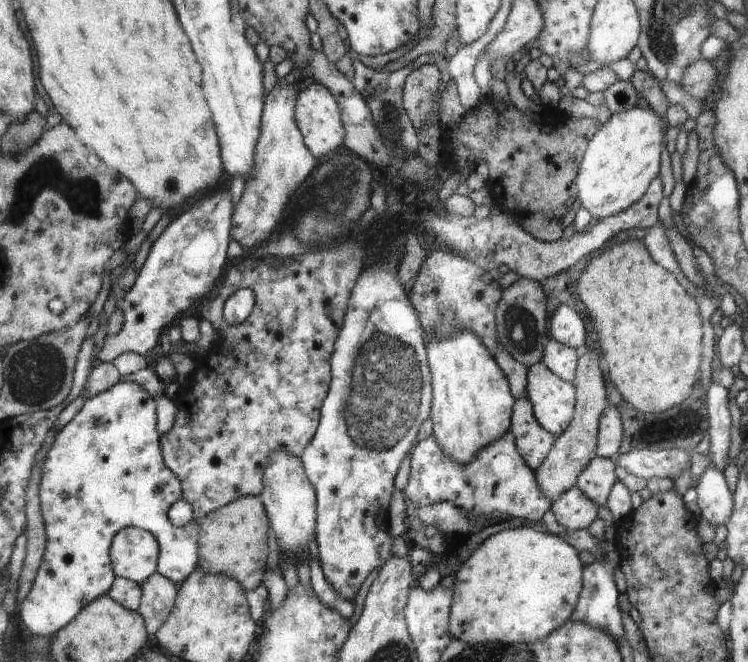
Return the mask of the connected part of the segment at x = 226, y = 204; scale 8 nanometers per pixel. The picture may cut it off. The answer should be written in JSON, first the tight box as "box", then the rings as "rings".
{"box":[98,190,233,363],"rings":[[[229,190],[208,195],[171,222],[154,244],[136,286],[119,304],[125,313],[123,329],[104,340],[98,360],[109,363],[130,352],[144,357],[155,352],[154,348],[160,344],[166,328],[174,324],[178,316],[188,312],[200,298],[211,294],[219,284],[218,280],[228,264],[226,248],[230,242],[230,226],[233,226],[233,219]]]}

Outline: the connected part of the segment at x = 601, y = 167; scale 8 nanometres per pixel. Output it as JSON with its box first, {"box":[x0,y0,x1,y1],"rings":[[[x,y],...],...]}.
{"box":[575,106,664,224],"rings":[[[632,106],[630,110],[612,113],[600,132],[589,142],[588,152],[577,174],[575,182],[578,192],[578,202],[581,208],[590,212],[591,224],[595,224],[602,218],[612,217],[627,210],[634,202],[637,202],[647,192],[652,180],[660,174],[660,157],[664,147],[664,124],[661,118],[655,114],[652,108],[643,109]]]}

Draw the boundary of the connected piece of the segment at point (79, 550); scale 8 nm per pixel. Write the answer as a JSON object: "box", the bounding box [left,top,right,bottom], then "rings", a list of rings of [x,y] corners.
{"box":[21,381,202,638],"rings":[[[132,381],[120,382],[120,384],[114,386],[111,390],[87,400],[85,407],[59,432],[54,447],[52,447],[49,452],[48,462],[43,466],[43,470],[43,484],[41,485],[40,499],[49,535],[49,542],[42,569],[39,571],[39,576],[33,585],[28,599],[23,602],[23,608],[21,611],[23,621],[33,633],[54,638],[60,630],[63,630],[72,624],[72,622],[78,617],[78,614],[81,614],[86,606],[90,606],[90,604],[96,602],[98,598],[106,598],[106,596],[110,596],[118,578],[117,572],[113,566],[113,542],[122,530],[131,526],[151,531],[152,534],[158,538],[158,541],[161,544],[159,572],[160,574],[164,574],[166,578],[170,578],[170,580],[178,586],[189,581],[190,576],[192,576],[192,574],[194,574],[194,572],[196,572],[201,566],[202,520],[192,520],[192,522],[186,524],[186,526],[176,526],[176,524],[170,520],[170,510],[172,510],[172,506],[174,506],[178,500],[185,498],[185,483],[182,482],[182,478],[180,478],[180,476],[170,468],[169,464],[166,463],[165,450],[162,445],[162,434],[160,434],[160,430],[158,430],[158,406],[156,406],[156,398],[154,398],[144,386]]]}

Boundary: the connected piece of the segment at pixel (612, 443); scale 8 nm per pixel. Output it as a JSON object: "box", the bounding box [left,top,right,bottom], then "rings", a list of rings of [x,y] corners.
{"box":[597,405,624,459],"rings":[[[611,405],[605,410],[600,421],[600,435],[597,438],[597,457],[614,459],[620,453],[621,442],[624,440],[621,415]]]}

